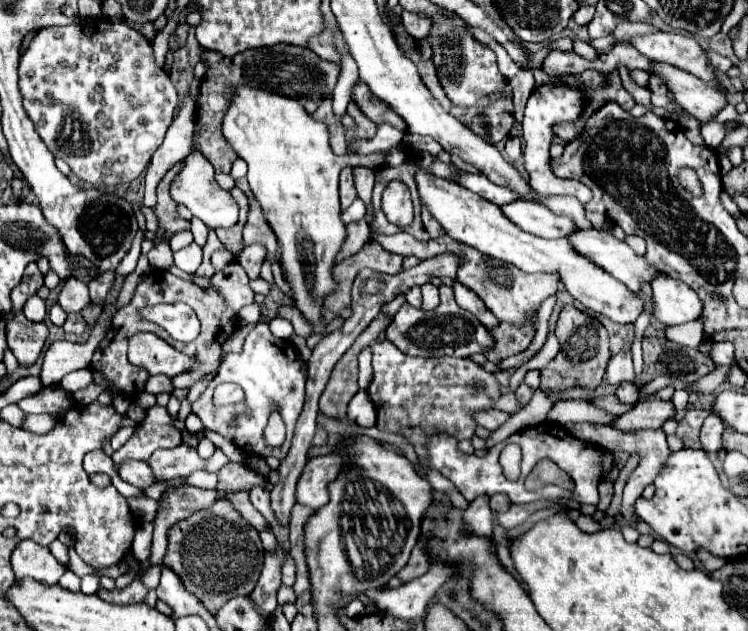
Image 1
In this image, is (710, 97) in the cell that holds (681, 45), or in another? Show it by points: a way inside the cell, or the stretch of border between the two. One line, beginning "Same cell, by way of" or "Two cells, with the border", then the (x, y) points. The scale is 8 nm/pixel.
Two cells, with the border (651, 62), (666, 63), (680, 68), (680, 70), (689, 72), (691, 75), (713, 84), (722, 94), (726, 94)

